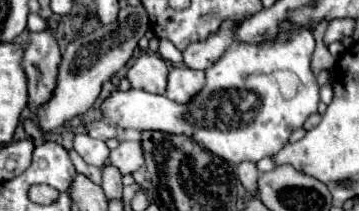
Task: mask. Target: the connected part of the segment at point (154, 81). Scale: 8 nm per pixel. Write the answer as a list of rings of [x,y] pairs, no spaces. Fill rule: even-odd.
[[[141,52],[135,64],[129,68],[127,78],[133,88],[141,88],[153,94],[165,94],[167,72],[167,62],[161,56],[153,52]]]

